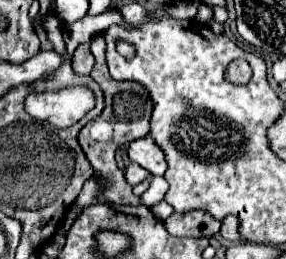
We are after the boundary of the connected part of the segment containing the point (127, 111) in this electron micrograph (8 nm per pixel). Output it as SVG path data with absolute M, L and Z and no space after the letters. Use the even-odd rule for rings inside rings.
M96 35L90 41L90 51L94 55L94 69L90 73L90 77L102 87L104 91L104 99L106 99L106 107L104 107L104 115L100 115L100 119L94 119L90 123L86 123L78 135L80 147L84 149L84 153L88 153L88 159L94 167L94 175L84 183L80 195L76 197L76 201L72 203L72 207L66 211L66 215L62 217L62 223L58 227L58 233L68 235L72 223L78 219L80 211L84 207L90 207L100 201L112 202L114 205L132 205L138 207L140 205L140 197L136 197L132 193L132 187L126 183L124 173L114 165L114 151L128 141L136 141L140 137L146 137L150 133L150 115L152 115L152 99L150 93L146 91L146 87L142 87L136 81L114 81L108 73L108 65L104 59L104 35ZM100 181L106 181L105 190L99 190Z

